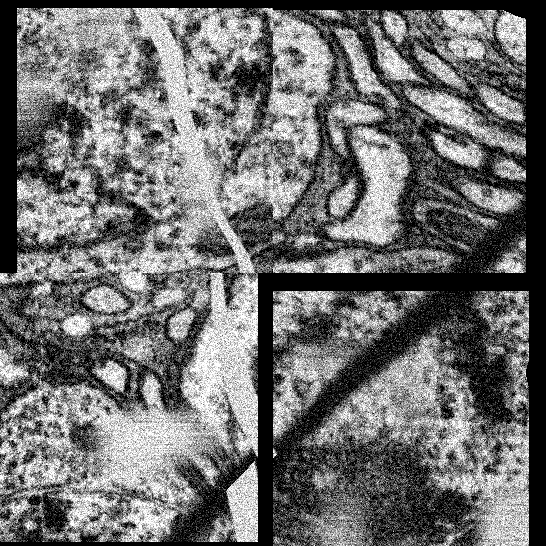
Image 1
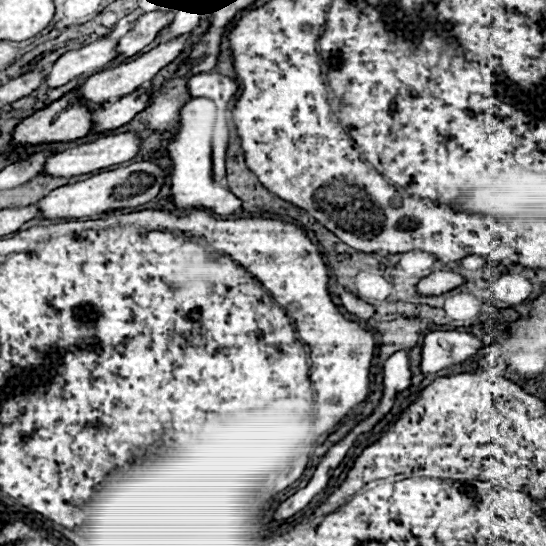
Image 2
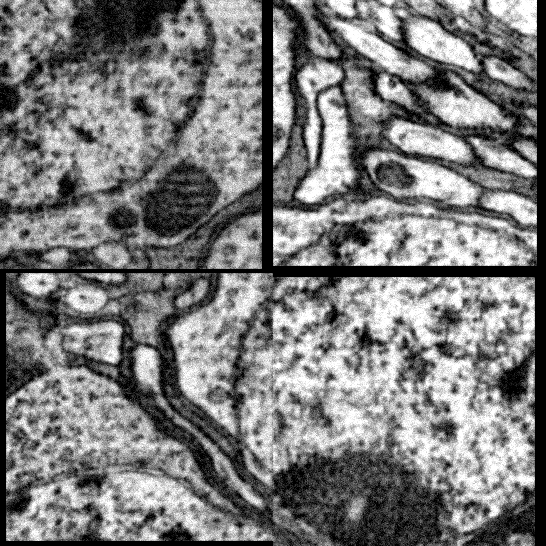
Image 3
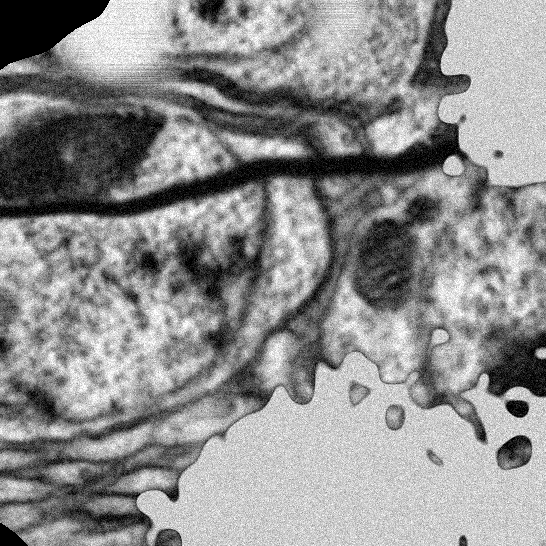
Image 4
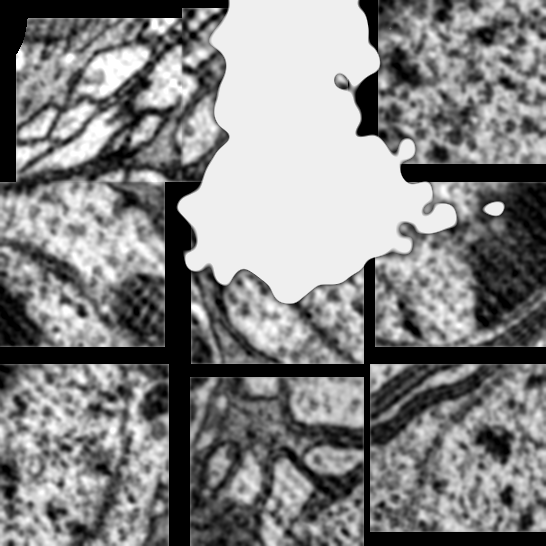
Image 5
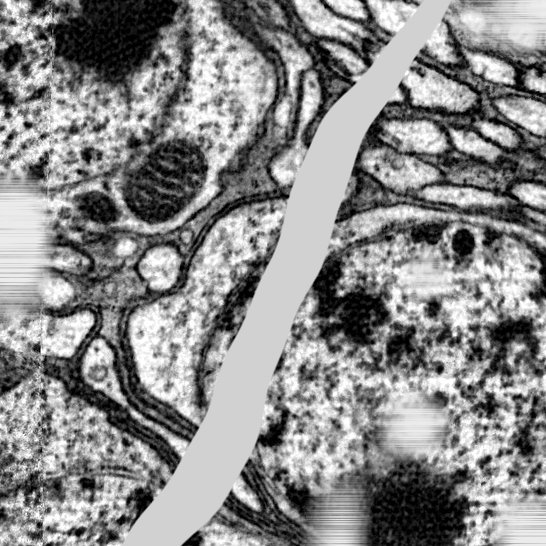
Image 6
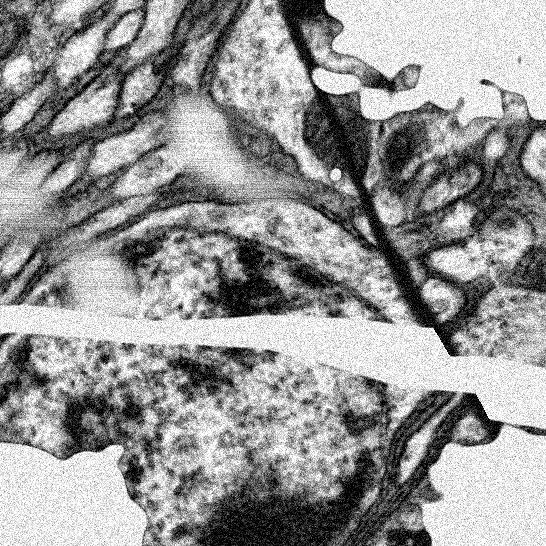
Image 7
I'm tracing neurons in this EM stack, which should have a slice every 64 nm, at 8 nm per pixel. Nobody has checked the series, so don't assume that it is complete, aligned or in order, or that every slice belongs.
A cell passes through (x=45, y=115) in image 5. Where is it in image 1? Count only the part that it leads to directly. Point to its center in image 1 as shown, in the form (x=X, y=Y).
(x=396, y=27)

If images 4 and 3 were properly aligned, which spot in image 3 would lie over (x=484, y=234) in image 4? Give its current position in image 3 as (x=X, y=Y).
(x=74, y=165)

